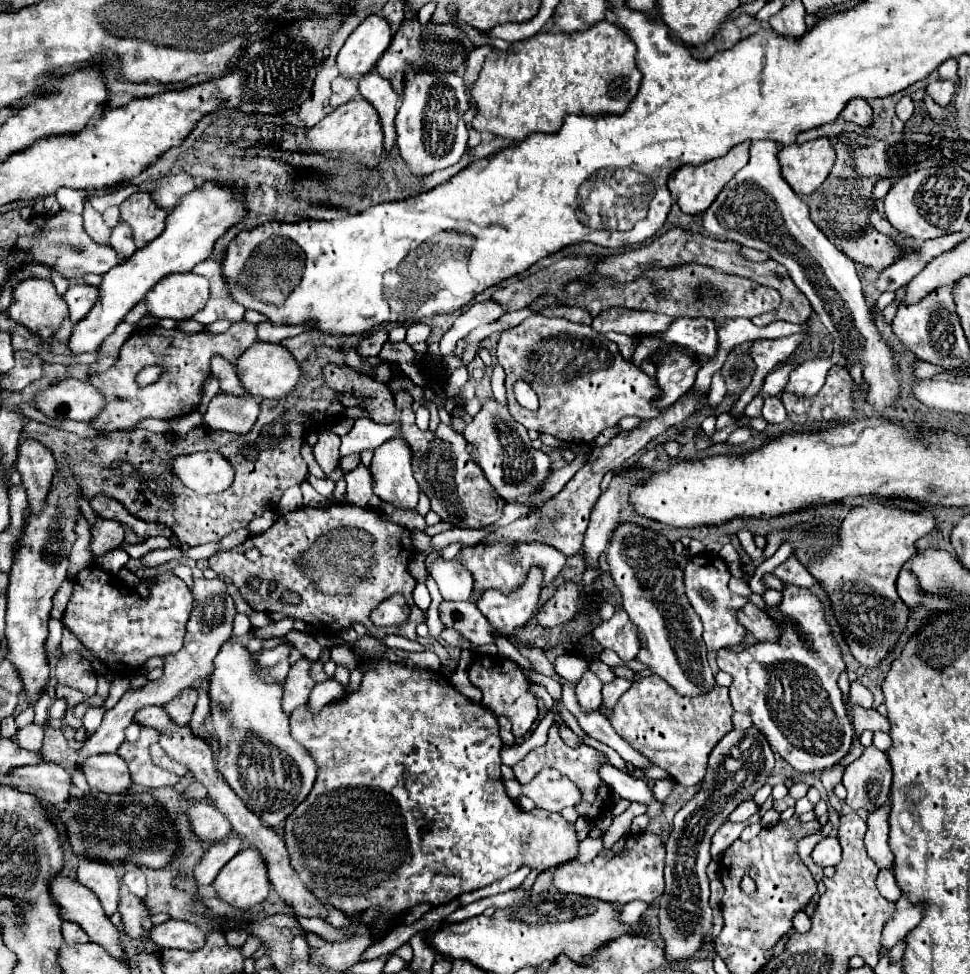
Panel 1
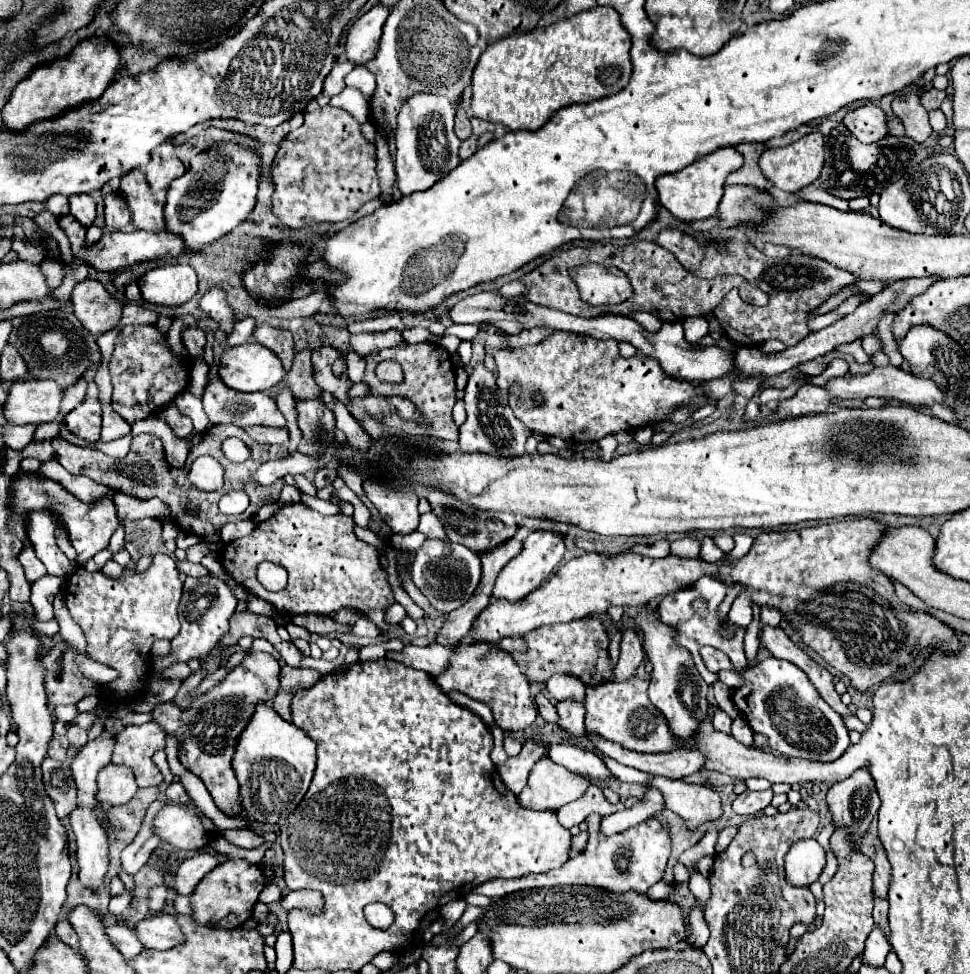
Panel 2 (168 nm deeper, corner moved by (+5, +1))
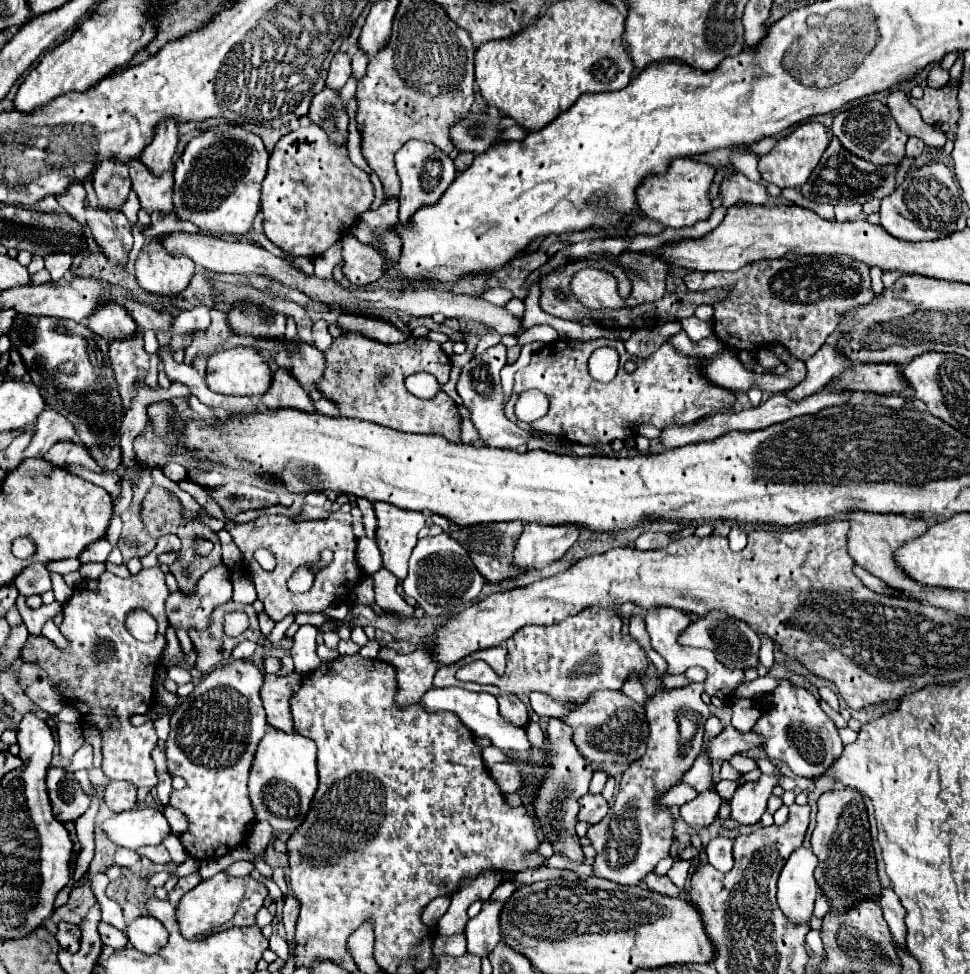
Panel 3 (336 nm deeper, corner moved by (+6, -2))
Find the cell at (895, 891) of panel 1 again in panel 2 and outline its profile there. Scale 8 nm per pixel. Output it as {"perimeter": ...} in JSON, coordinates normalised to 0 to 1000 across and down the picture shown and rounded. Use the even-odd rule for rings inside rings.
{"perimeter":[[[902,922],[902,934],[900,934],[900,943],[904,951],[912,951],[912,961],[916,965],[916,947],[914,947],[914,936],[916,936],[916,926]]]}

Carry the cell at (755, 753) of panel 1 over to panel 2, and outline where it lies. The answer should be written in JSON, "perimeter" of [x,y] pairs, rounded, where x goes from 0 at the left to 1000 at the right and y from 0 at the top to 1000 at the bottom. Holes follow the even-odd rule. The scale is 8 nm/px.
{"perimeter":[[[764,731],[754,743],[754,756],[760,758],[762,762],[766,762],[768,766],[776,766],[776,749],[772,747],[772,743],[768,741],[768,735]]]}

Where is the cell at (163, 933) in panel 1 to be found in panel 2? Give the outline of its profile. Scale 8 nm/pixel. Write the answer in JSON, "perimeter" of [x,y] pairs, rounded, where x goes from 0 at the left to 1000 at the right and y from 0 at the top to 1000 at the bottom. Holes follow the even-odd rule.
{"perimeter":[[[164,938],[141,947],[139,959],[149,973],[158,975],[174,975],[191,965],[187,953],[180,947],[180,940],[174,938]]]}

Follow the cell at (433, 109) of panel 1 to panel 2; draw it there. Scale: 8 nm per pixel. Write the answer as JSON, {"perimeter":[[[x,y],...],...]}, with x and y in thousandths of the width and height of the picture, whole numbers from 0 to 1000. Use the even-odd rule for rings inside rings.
{"perimeter":[[[428,97],[424,99],[413,115],[409,129],[409,160],[407,160],[407,177],[409,191],[415,201],[422,201],[432,195],[442,195],[448,187],[459,183],[467,172],[475,168],[473,148],[475,144],[467,136],[469,111],[461,101],[444,99],[444,97]]]}

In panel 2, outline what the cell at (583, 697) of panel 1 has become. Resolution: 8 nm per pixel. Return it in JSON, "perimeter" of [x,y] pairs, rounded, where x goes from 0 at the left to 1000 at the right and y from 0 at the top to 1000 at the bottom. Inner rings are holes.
{"perimeter":[[[585,719],[585,721],[576,721],[572,723],[574,727],[574,745],[589,754],[591,758],[603,756],[603,745],[601,745],[601,737],[603,737],[603,725],[601,721],[593,721],[593,719]]]}

